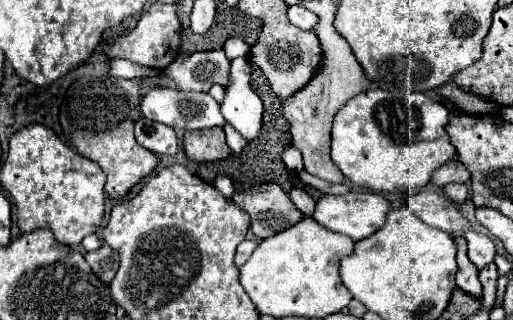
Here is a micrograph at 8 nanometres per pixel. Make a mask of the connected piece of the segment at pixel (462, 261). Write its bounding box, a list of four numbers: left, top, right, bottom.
[454,237,482,299]

